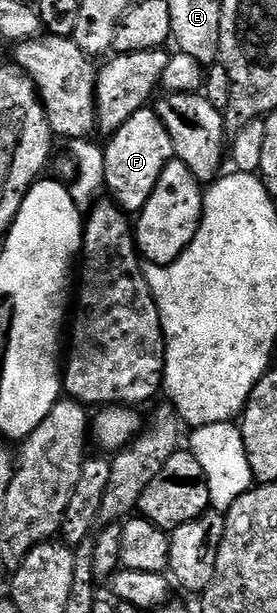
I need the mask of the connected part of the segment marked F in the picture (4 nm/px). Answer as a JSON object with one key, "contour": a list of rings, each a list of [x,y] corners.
{"contour":[[[141,109],[130,120],[109,135],[106,155],[101,155],[106,177],[105,189],[109,197],[127,212],[137,212],[148,204],[148,196],[152,196],[152,188],[156,188],[156,180],[160,180],[160,172],[168,163],[175,161],[172,148],[172,136],[168,128],[160,120],[157,109]]]}

